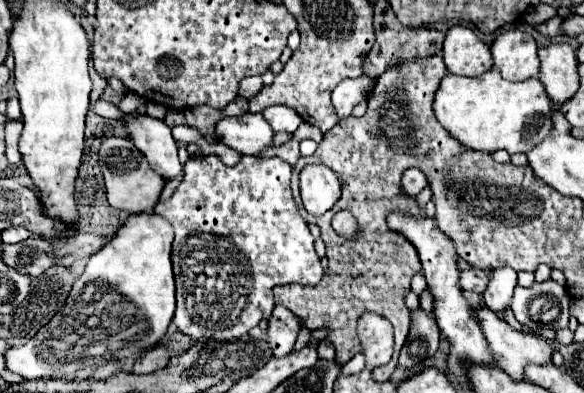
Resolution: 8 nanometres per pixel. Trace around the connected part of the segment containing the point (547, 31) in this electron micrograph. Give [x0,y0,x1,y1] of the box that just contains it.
[535,16,562,38]

